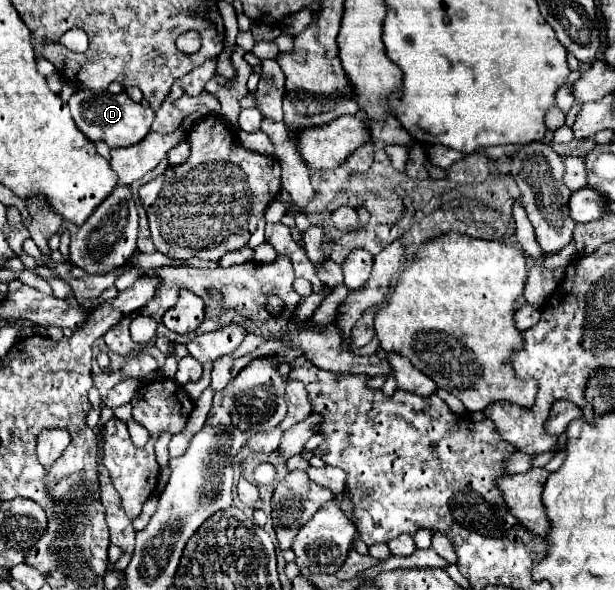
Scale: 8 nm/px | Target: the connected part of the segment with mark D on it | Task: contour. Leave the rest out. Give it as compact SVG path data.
M80 88L76 94L68 100L72 118L76 126L86 134L92 142L106 142L110 148L122 148L122 146L132 146L134 142L140 142L152 126L154 120L154 110L146 108L134 100L126 92L120 94L110 94L108 90L90 90L90 88Z

